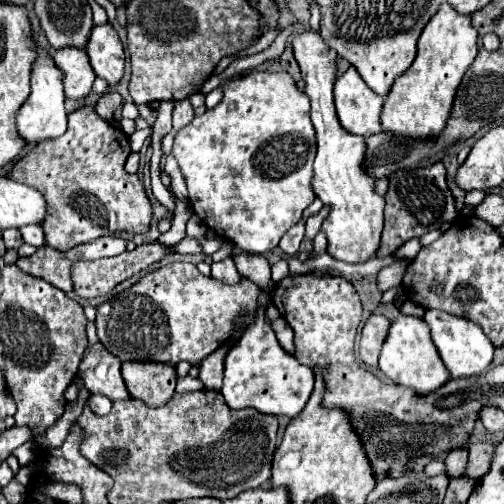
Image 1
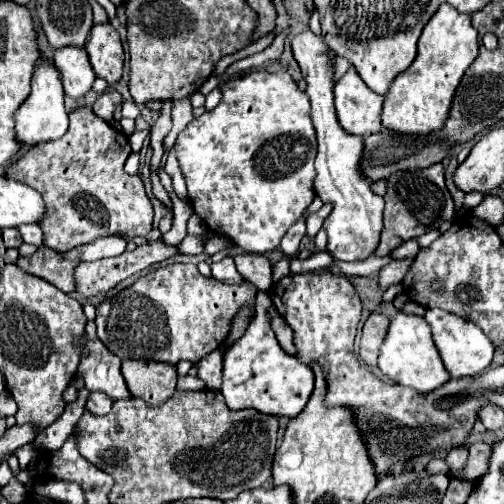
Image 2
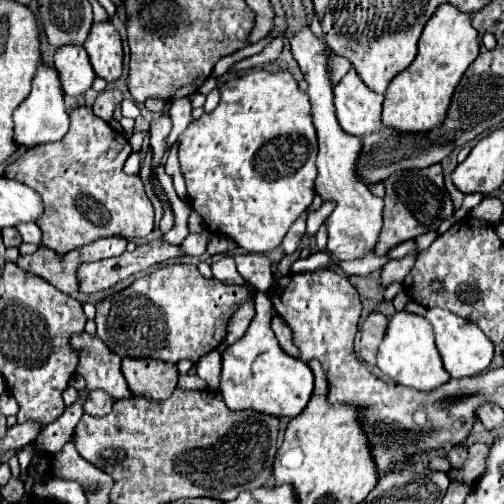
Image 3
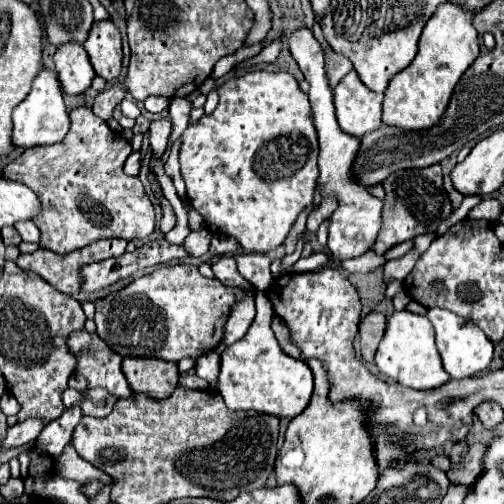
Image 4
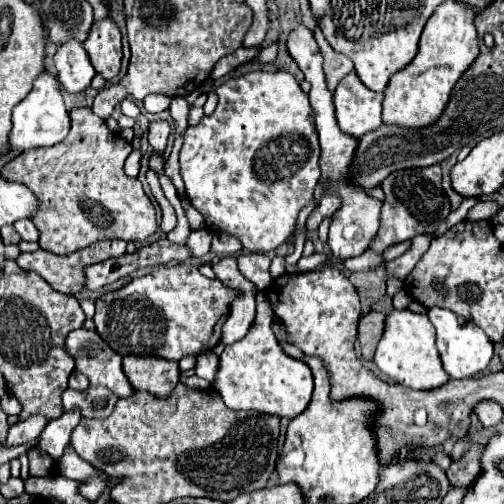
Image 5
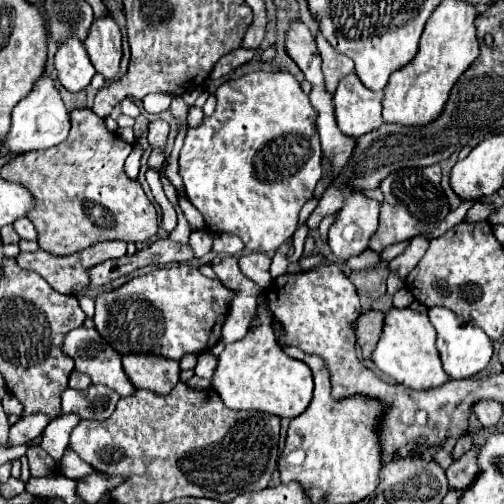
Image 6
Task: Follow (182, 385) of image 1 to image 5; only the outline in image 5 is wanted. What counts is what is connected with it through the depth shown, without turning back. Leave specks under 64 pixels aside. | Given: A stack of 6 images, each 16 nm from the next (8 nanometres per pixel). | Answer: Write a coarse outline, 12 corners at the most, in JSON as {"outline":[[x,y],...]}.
{"outline":[[196,375],[180,377],[180,382],[191,389],[209,390],[211,384]]}

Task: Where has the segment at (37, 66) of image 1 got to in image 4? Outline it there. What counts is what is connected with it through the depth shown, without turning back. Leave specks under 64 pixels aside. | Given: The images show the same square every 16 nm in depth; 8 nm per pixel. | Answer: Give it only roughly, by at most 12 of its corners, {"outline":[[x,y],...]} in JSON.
{"outline":[[40,68],[12,114],[16,148],[54,144],[70,120],[60,80]]}

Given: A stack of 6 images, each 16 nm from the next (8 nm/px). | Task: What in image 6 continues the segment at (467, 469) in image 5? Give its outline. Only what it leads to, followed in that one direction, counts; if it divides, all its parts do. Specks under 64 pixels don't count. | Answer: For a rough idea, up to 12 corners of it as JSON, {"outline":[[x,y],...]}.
{"outline":[[478,444],[446,470],[450,488],[468,488],[478,476]]}

